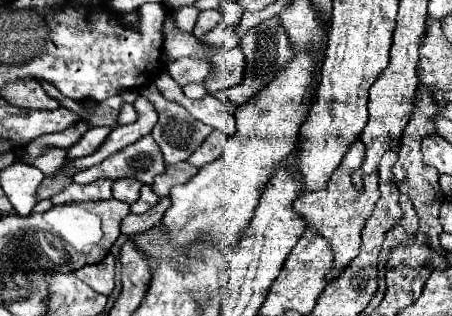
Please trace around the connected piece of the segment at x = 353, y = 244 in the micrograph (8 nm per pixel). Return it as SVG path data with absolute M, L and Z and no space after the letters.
M355 142L355 146L351 146L351 150L345 154L339 170L335 170L335 174L331 176L327 190L299 196L293 202L293 210L303 218L305 228L315 230L319 236L327 238L327 244L331 246L331 250L335 254L333 256L335 258L335 272L343 270L359 254L361 230L365 226L365 220L371 216L375 202L379 200L379 186L377 186L379 174L369 174L365 178L363 194L357 194L353 182L351 182L351 174L353 174L355 166L359 166L359 162L363 162L363 142Z

